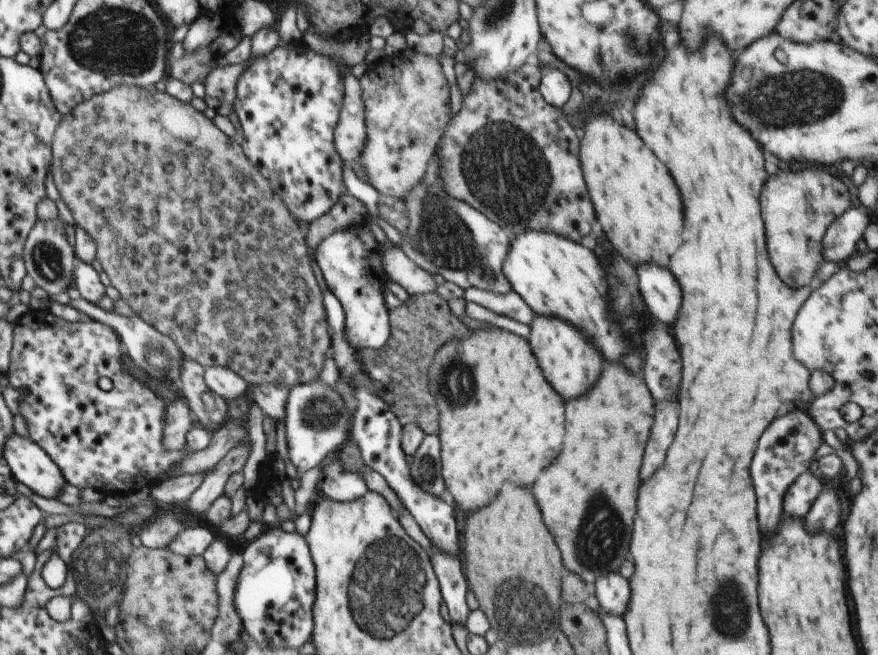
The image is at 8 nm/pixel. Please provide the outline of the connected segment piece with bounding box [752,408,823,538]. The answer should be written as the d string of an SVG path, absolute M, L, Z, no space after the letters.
M800 410L792 411L790 414L786 412L784 418L778 418L776 422L772 422L772 426L768 426L768 430L760 436L754 460L752 460L752 482L754 482L754 490L756 490L756 498L758 498L758 522L760 522L760 532L764 538L770 538L772 534L776 534L778 526L780 526L780 516L783 516L783 500L787 493L788 487L801 475L809 472L810 464L814 460L816 450L823 443L823 433L819 426L807 412Z

